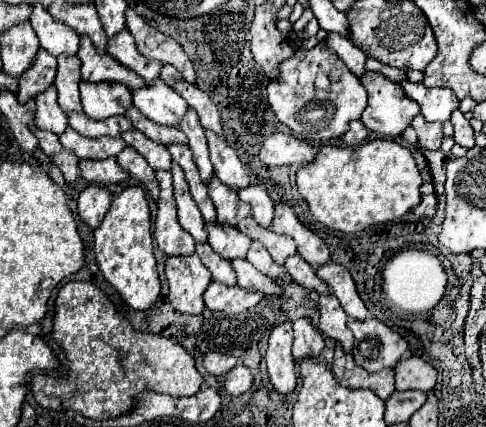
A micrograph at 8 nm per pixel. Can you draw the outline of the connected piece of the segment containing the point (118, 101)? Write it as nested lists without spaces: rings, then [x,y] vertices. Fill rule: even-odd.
[[[80,82],[84,114],[90,120],[106,120],[124,114],[132,106],[132,92],[122,84],[88,84]]]

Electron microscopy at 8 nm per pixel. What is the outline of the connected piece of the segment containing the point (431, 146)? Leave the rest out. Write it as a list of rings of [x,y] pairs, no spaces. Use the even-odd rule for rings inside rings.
[[[418,114],[414,120],[412,120],[412,128],[416,130],[418,134],[418,142],[420,146],[428,148],[428,150],[436,150],[440,148],[442,144],[442,124],[440,122],[428,122],[422,114]]]

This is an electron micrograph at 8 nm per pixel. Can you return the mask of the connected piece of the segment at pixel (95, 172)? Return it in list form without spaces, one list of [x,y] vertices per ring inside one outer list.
[[[116,158],[108,160],[82,160],[80,162],[82,178],[88,180],[90,184],[100,184],[100,186],[110,186],[110,184],[122,184],[128,174],[118,166]]]

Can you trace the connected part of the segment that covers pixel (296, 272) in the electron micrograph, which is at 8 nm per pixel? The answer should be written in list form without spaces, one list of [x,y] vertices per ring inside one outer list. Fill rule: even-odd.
[[[296,254],[296,256],[290,256],[284,266],[286,266],[288,274],[292,276],[292,280],[294,280],[296,284],[304,286],[306,290],[316,290],[316,292],[322,294],[322,296],[328,294],[328,286],[316,276],[314,268],[312,268],[310,264],[306,264],[298,254]]]

